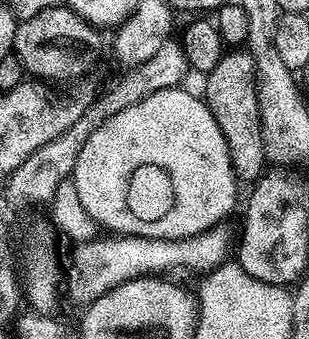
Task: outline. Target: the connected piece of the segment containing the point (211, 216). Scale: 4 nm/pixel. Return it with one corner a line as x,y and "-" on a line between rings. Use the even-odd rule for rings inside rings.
179,86
162,89
156,95
148,96
140,104
130,105
125,111
115,113
107,120
100,129
94,131
93,135
86,141
84,151
79,153
77,165
74,172
74,182
78,197
92,220
101,228
109,227
109,232
117,236
140,236
142,238
186,240
193,238
197,233
211,232
212,223
220,223
236,207
236,186
238,180
236,170
228,162
228,146
226,137
220,135
218,121
212,119
203,102
198,101
196,95
182,93

